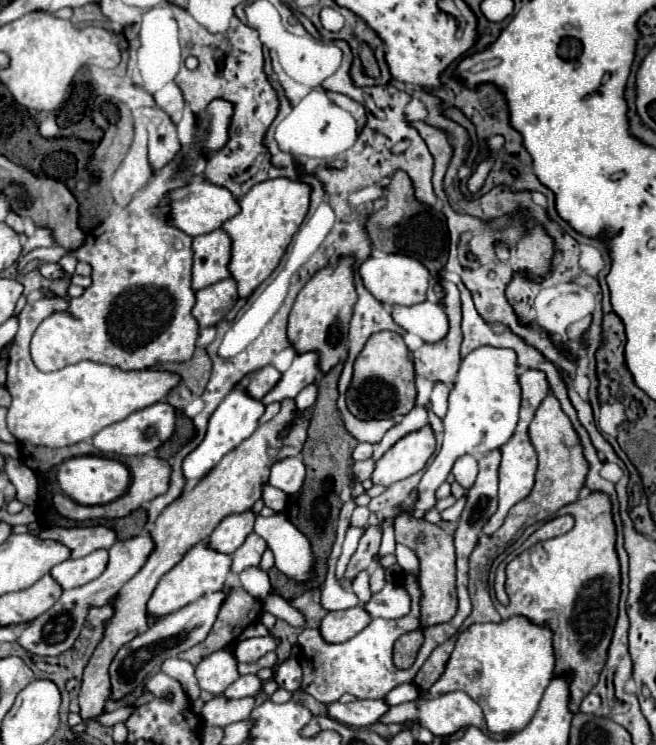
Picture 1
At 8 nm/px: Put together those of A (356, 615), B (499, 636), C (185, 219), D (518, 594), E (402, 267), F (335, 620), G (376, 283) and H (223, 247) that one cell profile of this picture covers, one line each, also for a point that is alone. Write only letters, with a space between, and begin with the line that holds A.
A F
B
C
D
E G
H

